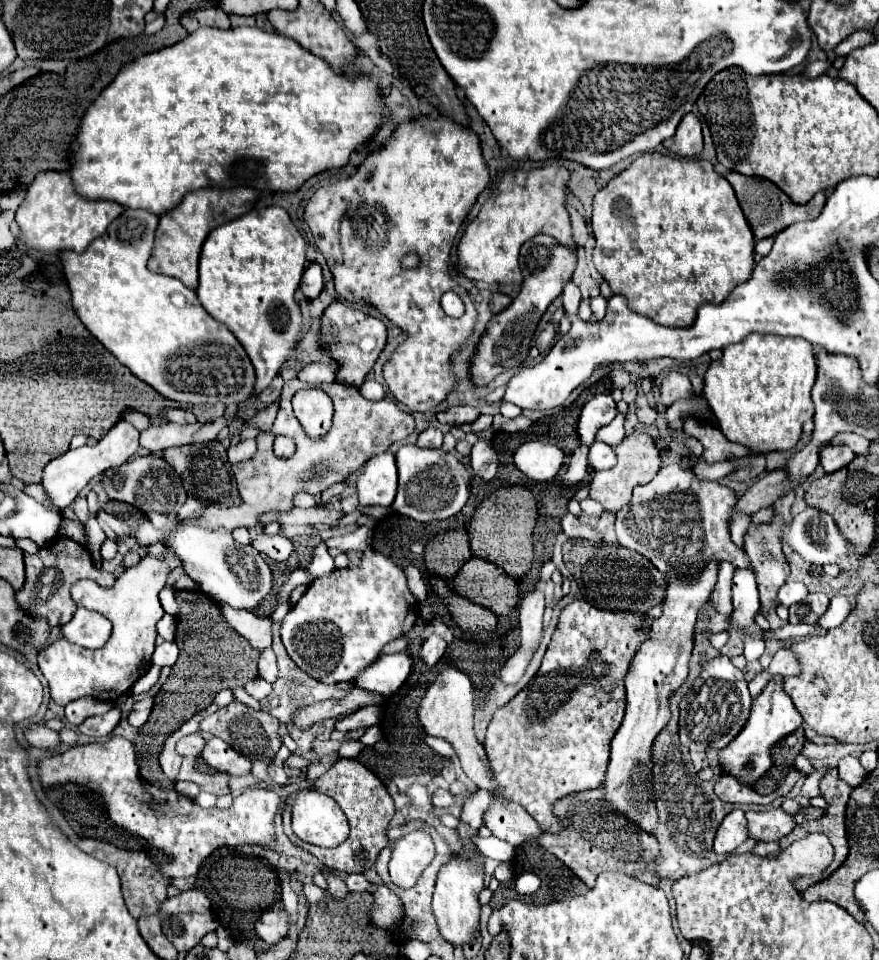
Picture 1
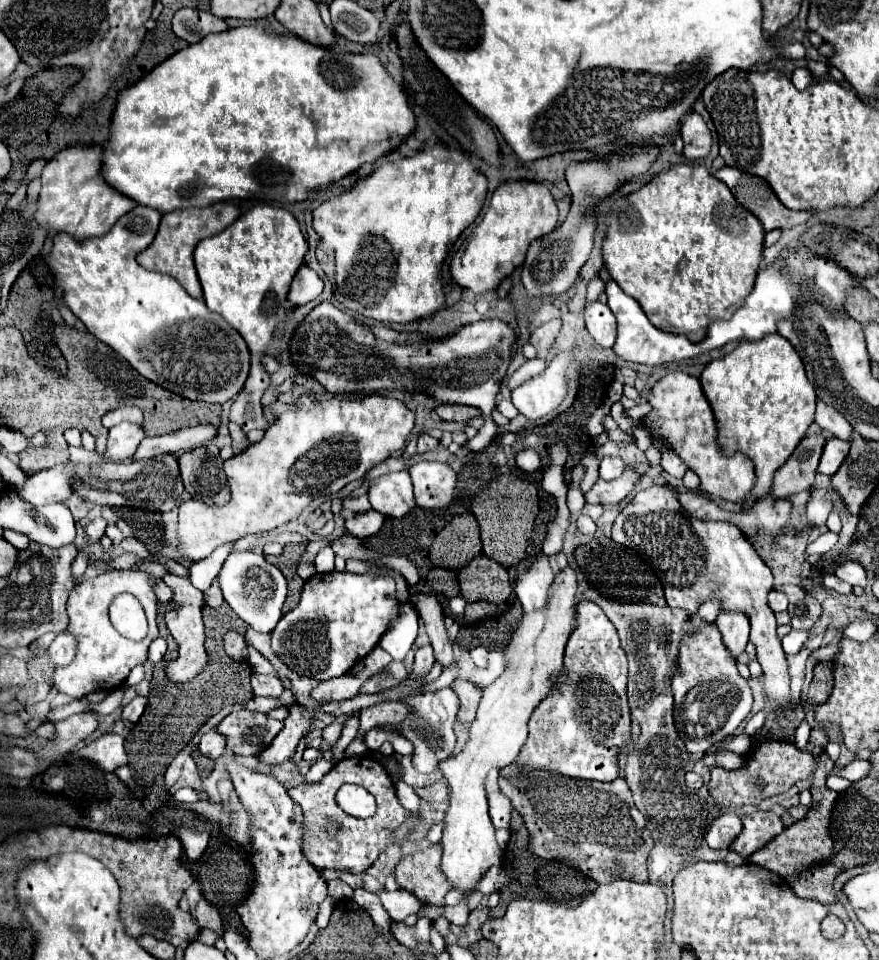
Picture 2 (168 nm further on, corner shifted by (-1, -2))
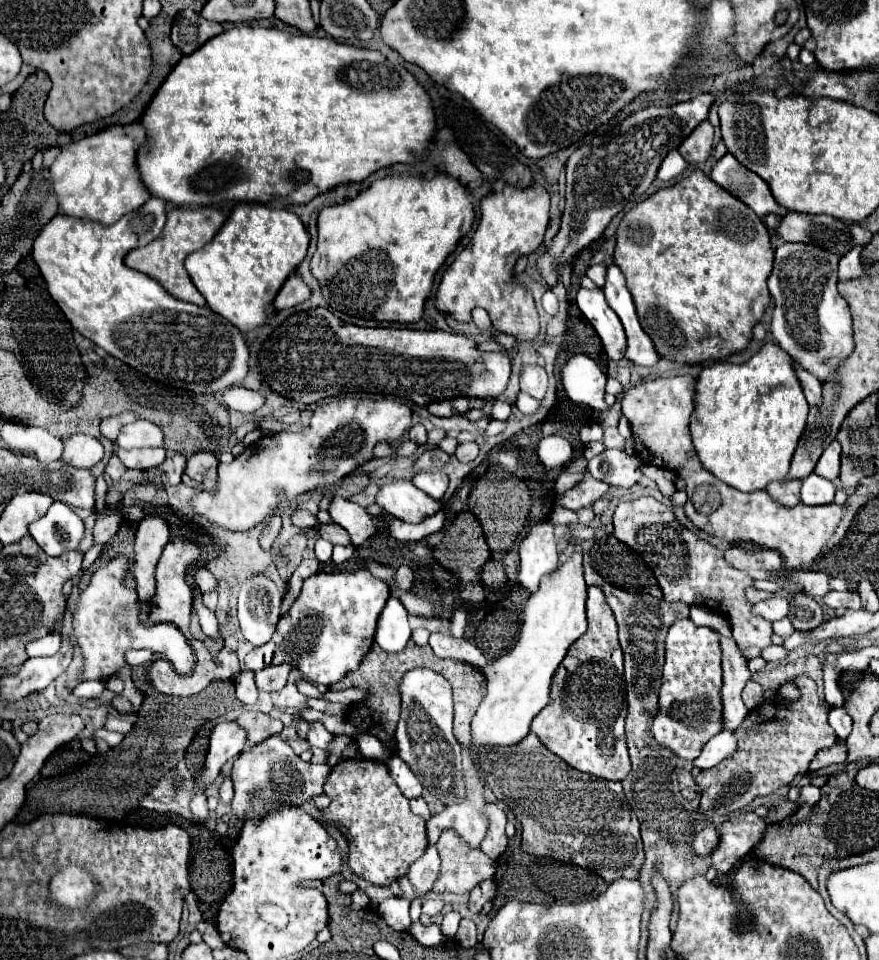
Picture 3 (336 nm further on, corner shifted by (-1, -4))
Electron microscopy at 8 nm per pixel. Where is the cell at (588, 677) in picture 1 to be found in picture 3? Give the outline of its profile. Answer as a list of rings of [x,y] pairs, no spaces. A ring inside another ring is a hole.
[[[589,587],[587,621],[589,629],[569,647],[551,685],[551,701],[533,719],[531,731],[573,769],[607,781],[623,781],[631,771],[625,745],[627,703],[621,689],[623,653],[617,641],[615,617],[599,587]]]

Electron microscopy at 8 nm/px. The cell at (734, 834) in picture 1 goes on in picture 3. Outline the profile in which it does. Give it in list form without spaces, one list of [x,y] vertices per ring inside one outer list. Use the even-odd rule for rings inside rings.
[[[709,825],[693,839],[693,849],[699,855],[711,855],[717,845],[719,845],[719,829],[715,825]]]

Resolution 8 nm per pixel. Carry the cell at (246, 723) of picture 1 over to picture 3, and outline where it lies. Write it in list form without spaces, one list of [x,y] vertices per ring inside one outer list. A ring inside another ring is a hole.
[[[245,711],[235,719],[237,725],[241,725],[247,733],[247,745],[257,745],[265,741],[271,735],[281,733],[283,723],[271,715],[265,713],[255,713],[255,711]]]

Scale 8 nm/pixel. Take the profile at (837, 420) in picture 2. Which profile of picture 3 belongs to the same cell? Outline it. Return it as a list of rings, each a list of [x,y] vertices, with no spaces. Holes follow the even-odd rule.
[[[795,365],[795,369],[797,369],[799,381],[801,381],[801,385],[803,385],[807,403],[819,407],[821,401],[823,401],[823,393],[821,393],[821,385],[819,385],[819,381],[815,381],[815,377],[811,377],[811,373],[807,373],[805,369],[799,369],[797,365]]]

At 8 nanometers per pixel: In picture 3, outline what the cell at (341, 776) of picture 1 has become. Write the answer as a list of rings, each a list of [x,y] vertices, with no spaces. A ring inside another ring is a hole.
[[[343,759],[331,769],[325,781],[325,795],[331,797],[331,805],[321,811],[323,821],[345,831],[349,841],[347,861],[355,875],[373,885],[385,885],[405,875],[407,867],[423,855],[427,821],[409,809],[409,799],[391,779],[387,765],[371,759]]]

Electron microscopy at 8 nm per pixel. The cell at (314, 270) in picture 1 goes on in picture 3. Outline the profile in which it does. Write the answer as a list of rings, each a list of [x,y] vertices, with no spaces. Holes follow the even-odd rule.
[[[291,273],[291,277],[285,281],[283,289],[275,297],[275,309],[289,309],[295,307],[311,297],[311,287],[301,279],[299,273]]]

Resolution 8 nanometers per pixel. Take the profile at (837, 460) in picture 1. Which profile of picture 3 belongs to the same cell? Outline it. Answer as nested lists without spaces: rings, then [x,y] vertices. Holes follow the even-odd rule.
[[[831,441],[829,447],[823,451],[815,465],[815,473],[819,477],[825,477],[829,481],[835,481],[839,477],[839,457],[841,457],[841,445],[839,441]]]

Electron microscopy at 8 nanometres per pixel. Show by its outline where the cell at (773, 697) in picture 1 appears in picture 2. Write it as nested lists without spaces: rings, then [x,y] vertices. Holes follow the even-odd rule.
[[[655,485],[645,491],[639,491],[627,503],[627,507],[617,515],[617,519],[613,523],[613,541],[619,545],[625,545],[625,547],[631,547],[633,551],[639,551],[639,555],[643,555],[643,559],[647,559],[651,563],[651,567],[655,569],[655,573],[659,575],[659,579],[663,583],[663,591],[665,591],[665,599],[667,599],[669,607],[679,607],[685,611],[697,613],[701,603],[705,603],[707,599],[717,599],[721,603],[723,611],[745,613],[749,617],[749,625],[751,625],[749,641],[755,645],[757,661],[763,667],[763,689],[765,689],[767,703],[761,713],[751,715],[749,721],[745,723],[747,735],[755,735],[765,725],[767,715],[773,713],[777,707],[787,707],[787,701],[791,701],[787,659],[785,659],[781,641],[775,631],[777,629],[775,615],[767,605],[767,595],[773,587],[773,575],[771,575],[771,569],[759,559],[753,545],[743,537],[739,527],[733,527],[731,523],[723,523],[723,521],[693,519],[691,515],[683,513],[677,497],[673,495],[673,491],[667,485]]]

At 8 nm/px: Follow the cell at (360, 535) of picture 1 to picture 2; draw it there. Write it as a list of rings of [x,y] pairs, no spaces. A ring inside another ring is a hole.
[[[327,545],[319,551],[317,559],[315,559],[315,565],[317,565],[317,571],[319,573],[327,573],[327,571],[333,571],[333,549]]]

